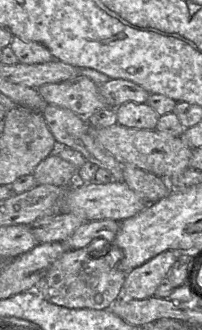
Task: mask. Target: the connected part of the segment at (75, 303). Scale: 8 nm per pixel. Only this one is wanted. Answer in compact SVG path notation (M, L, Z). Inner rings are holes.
M106 240L85 248L67 250L37 282L34 291L46 301L71 309L107 309L122 294L127 272L120 269L122 250Z

